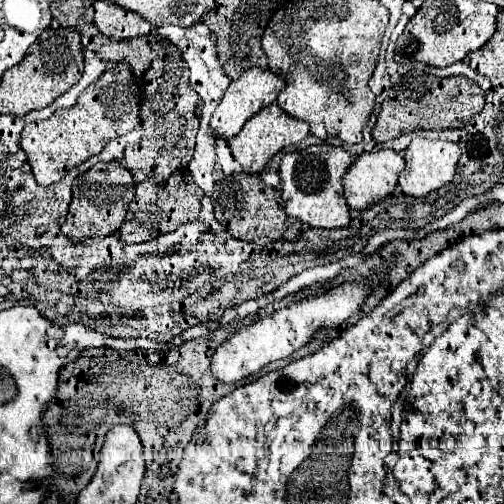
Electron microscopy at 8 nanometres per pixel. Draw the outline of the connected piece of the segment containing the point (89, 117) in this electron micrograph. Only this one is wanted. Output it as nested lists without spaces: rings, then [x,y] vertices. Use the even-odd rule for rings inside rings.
[[[116,64],[112,70],[104,72],[94,84],[90,84],[90,88],[86,88],[86,96],[80,94],[78,102],[72,108],[58,110],[54,116],[46,120],[30,122],[20,134],[20,148],[26,152],[36,182],[42,186],[50,186],[62,180],[62,176],[70,168],[76,168],[92,154],[98,154],[110,140],[128,134],[132,128],[140,124],[138,108],[140,100],[136,94],[130,68],[126,64]],[[86,124],[100,124],[100,136],[96,136],[96,148],[88,150],[86,150]]]

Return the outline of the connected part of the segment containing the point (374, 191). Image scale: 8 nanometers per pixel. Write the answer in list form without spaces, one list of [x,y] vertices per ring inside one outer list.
[[[382,148],[378,152],[364,152],[360,154],[354,164],[346,170],[346,176],[342,176],[344,182],[344,198],[352,210],[364,210],[370,204],[380,202],[388,194],[392,194],[394,186],[398,184],[396,178],[404,168],[404,158],[390,148]]]

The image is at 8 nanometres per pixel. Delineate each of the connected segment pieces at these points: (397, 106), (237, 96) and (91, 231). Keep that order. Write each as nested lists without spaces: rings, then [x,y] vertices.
[[[412,70],[404,74],[396,86],[392,86],[388,98],[382,102],[378,122],[372,130],[372,138],[376,142],[388,142],[418,128],[420,130],[462,128],[482,108],[484,108],[484,92],[476,82],[464,76],[436,78],[422,70]]]
[[[248,68],[246,72],[242,72],[242,76],[238,80],[232,80],[228,90],[224,92],[224,98],[220,100],[216,112],[212,114],[210,120],[210,128],[214,132],[214,136],[220,138],[232,138],[234,134],[238,134],[242,130],[242,124],[256,114],[260,108],[272,104],[278,98],[278,92],[286,86],[286,78],[282,74],[276,74],[268,68]]]
[[[98,162],[90,170],[86,170],[82,176],[78,176],[72,184],[72,202],[68,208],[68,216],[64,226],[64,234],[72,240],[82,240],[88,236],[108,236],[116,232],[124,216],[128,212],[128,204],[134,198],[134,176],[130,176],[130,170],[118,162]]]

